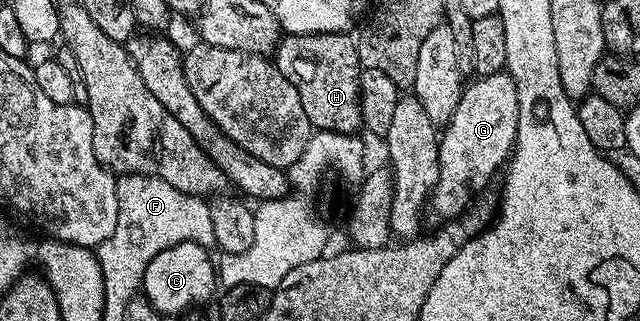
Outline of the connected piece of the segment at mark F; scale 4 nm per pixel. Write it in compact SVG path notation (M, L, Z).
M124 174L121 175L117 179L118 183L118 191L123 196L123 216L122 223L120 224L120 228L116 228L116 232L111 236L111 238L104 243L104 269L106 274L109 275L110 278L110 293L113 295L115 299L126 300L131 297L136 291L141 287L142 281L144 280L147 269L151 263L154 263L154 259L159 257L159 255L166 253L173 247L178 247L181 243L193 243L196 244L197 247L204 248L206 250L213 251L215 247L218 246L218 241L216 240L216 228L212 228L212 220L208 216L208 212L206 211L206 200L205 197L198 195L196 193L190 192L180 192L176 188L172 188L172 184L168 184L164 180L160 180L159 178L153 178L152 176L148 176L147 174Z

